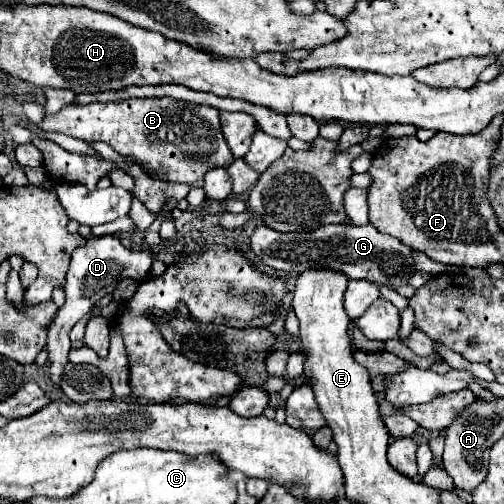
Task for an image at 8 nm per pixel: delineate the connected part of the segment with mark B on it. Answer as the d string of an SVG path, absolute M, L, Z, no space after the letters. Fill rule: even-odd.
M131 98L125 102L91 102L87 106L65 106L55 116L45 116L41 122L43 130L63 132L67 136L85 140L85 142L107 142L115 152L121 156L127 156L141 164L149 178L153 180L165 180L165 182L183 182L193 184L201 180L211 168L227 168L233 162L233 154L223 138L221 126L219 126L219 110L211 106L199 106L191 102L179 102L169 104L165 98Z

